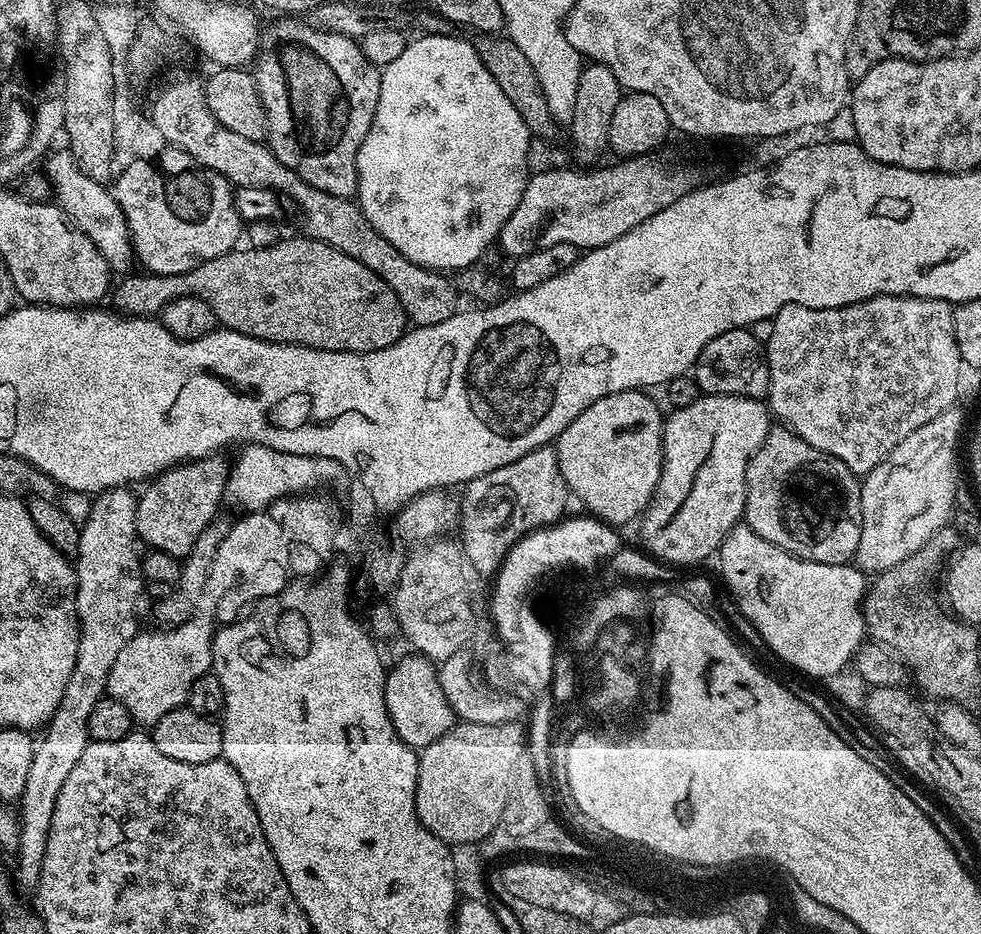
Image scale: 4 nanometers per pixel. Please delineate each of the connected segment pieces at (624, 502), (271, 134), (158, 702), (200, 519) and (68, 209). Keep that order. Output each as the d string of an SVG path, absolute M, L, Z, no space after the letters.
M637 390L598 398L554 441L569 493L577 496L592 516L613 526L628 524L647 509L662 474L666 416L648 396L647 391Z
M276 18L272 25L265 27L260 41L260 50L256 53L254 61L254 75L256 78L256 89L262 98L262 106L268 115L268 130L266 133L266 143L272 149L272 153L290 170L294 170L310 186L318 190L326 190L326 194L335 196L346 196L349 198L356 196L356 155L374 122L374 114L378 106L378 94L380 93L380 73L381 69L370 63L366 54L360 49L359 43L351 36L334 34L315 26L304 18Z
M197 614L184 624L179 624L177 628L156 630L160 632L137 631L136 636L130 638L126 646L122 646L114 666L110 666L107 695L113 700L122 702L122 706L126 706L126 710L137 725L154 725L158 722L158 718L162 718L162 714L170 714L170 710L185 707L188 703L190 686L194 686L198 678L212 672L212 638L218 624L217 621L214 622L204 615Z
M223 455L208 456L205 460L197 460L187 464L178 464L175 468L167 468L159 476L147 481L143 485L144 493L139 493L136 502L136 534L141 541L149 545L149 549L164 552L168 556L183 558L198 542L202 530L217 519L220 504L225 503L224 491L230 471L229 461L223 460Z
M67 150L53 151L43 161L42 172L48 177L55 203L59 204L60 209L68 215L69 220L80 232L86 234L90 242L94 242L98 254L102 254L109 269L113 273L131 273L134 268L132 231L128 228L126 218L122 214L122 206L118 206L115 195L105 185L94 182L94 178L82 174L82 170L76 165L76 159Z

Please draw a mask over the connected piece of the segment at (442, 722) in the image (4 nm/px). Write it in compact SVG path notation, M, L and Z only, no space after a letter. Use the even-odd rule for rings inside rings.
M411 655L402 657L393 668L391 665L387 669L384 677L384 697L390 722L398 738L402 738L406 746L421 750L442 738L457 723L457 719L450 702L446 702L446 694L442 694L437 665L425 656Z

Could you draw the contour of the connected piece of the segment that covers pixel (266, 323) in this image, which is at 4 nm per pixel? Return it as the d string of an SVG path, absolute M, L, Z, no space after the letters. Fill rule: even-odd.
M300 234L297 240L282 238L269 248L245 247L245 252L233 250L224 256L210 258L196 268L182 274L153 276L128 274L120 285L115 285L115 311L129 316L155 317L163 313L165 306L183 296L197 296L209 304L217 321L223 327L252 336L255 340L273 340L279 344L304 344L308 348L321 348L327 352L373 352L386 346L394 346L402 338L410 321L402 310L402 302L374 274L366 270L362 262L354 262L350 254L334 250L324 240L314 240Z

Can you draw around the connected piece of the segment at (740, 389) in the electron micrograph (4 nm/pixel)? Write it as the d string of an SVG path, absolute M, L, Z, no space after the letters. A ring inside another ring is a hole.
M748 328L726 330L702 350L694 365L696 384L701 393L717 396L748 396L752 400L767 397L770 386L768 353Z

